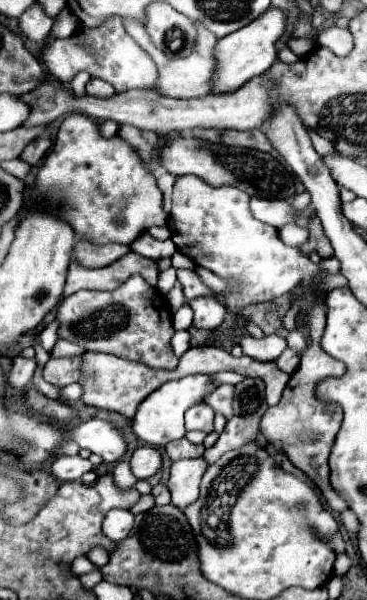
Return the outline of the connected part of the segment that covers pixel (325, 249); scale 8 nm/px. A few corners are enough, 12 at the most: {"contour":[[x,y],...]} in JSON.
{"contour":[[317,216],[307,224],[311,236],[299,246],[305,254],[319,252],[321,258],[333,256],[329,238],[323,234]]}

